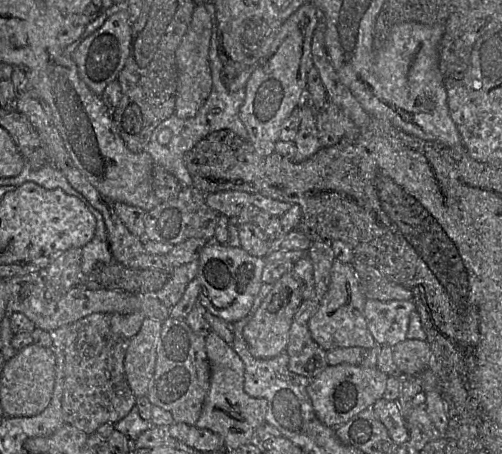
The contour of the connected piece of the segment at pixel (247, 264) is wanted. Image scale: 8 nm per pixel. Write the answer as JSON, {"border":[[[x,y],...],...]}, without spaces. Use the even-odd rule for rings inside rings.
{"border":[[[207,242],[197,263],[196,279],[200,285],[198,302],[207,312],[226,323],[234,323],[245,317],[262,286],[264,258],[250,256],[240,247]]]}

